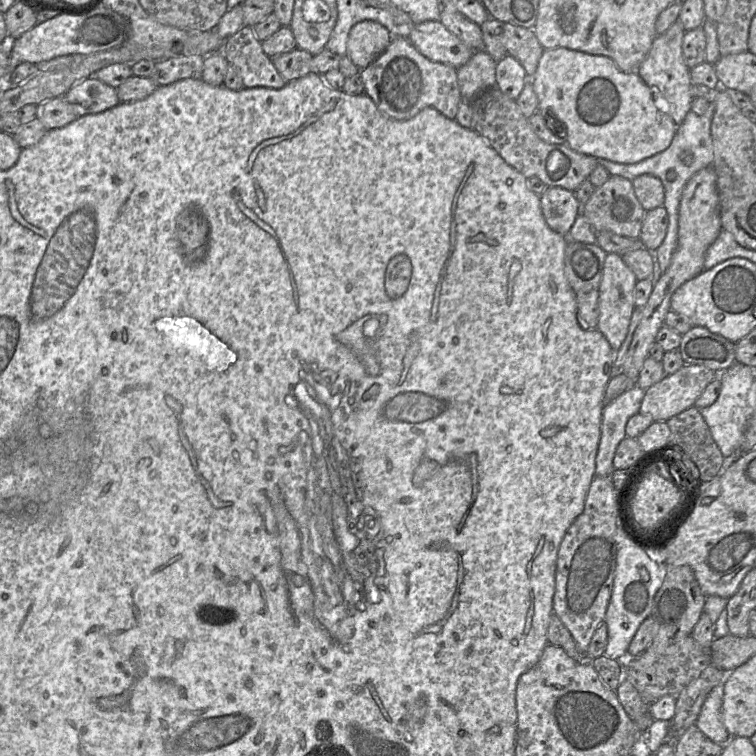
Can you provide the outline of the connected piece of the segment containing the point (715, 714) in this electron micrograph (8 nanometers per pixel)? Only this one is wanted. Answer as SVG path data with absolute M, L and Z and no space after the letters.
M715 686L706 697L695 725L704 736L719 745L725 745L731 739L721 719L723 686Z

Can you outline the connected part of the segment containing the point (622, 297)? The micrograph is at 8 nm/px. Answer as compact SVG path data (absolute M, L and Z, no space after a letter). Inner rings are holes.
M608 253L604 261L603 275L599 286L599 319L597 329L605 336L614 351L625 340L633 310L635 309L634 289L637 278L617 253Z

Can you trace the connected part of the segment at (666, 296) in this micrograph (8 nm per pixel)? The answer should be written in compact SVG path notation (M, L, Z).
M711 165L696 172L683 188L678 212L677 248L672 255L669 267L654 283L652 293L642 308L642 318L626 353L622 373L635 381L635 385L637 385L644 360L649 356L649 350L655 342L659 329L664 325L666 314L670 311L673 293L682 284L698 276L704 270L706 252L721 230L717 176Z

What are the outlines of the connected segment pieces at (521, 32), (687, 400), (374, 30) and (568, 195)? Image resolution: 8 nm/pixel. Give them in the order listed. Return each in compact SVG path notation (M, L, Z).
M509 22L504 23L503 43L507 54L517 59L524 67L529 80L535 74L539 59L545 50L533 29Z
M685 364L645 391L639 413L651 416L653 421L666 422L694 406L718 373L702 365Z
M372 20L360 21L349 32L347 56L364 69L387 48L391 40L392 35L382 24Z
M546 186L540 195L541 209L548 226L568 237L571 227L582 211L574 192L557 186Z

